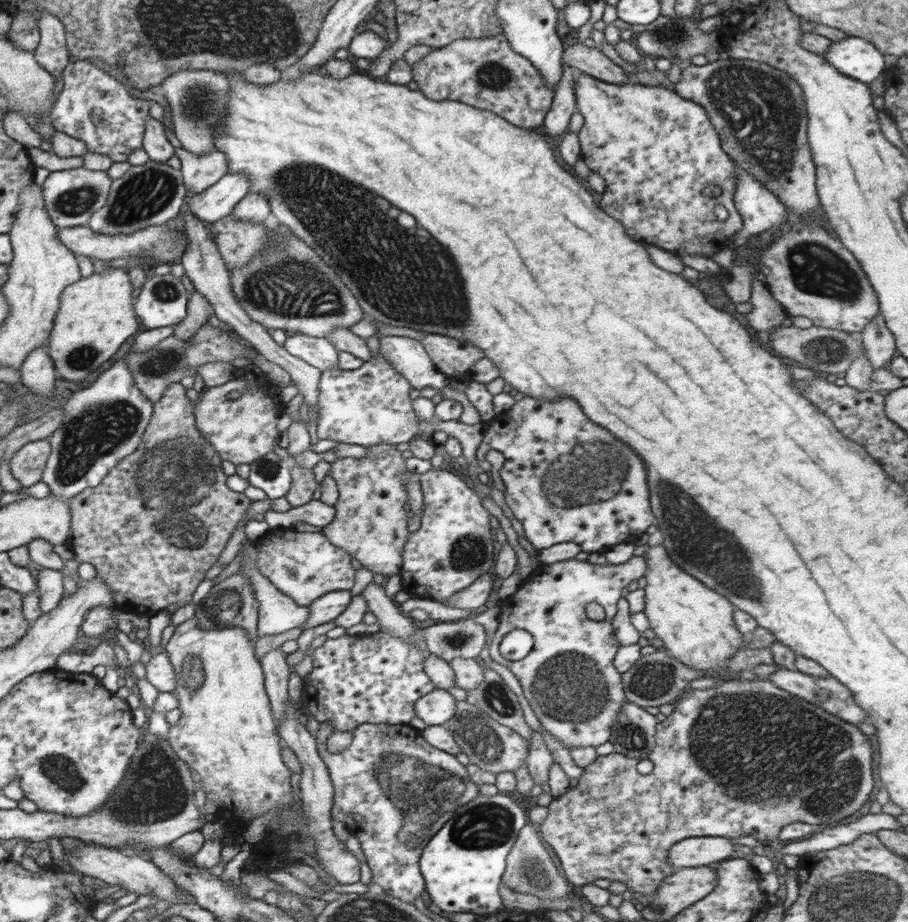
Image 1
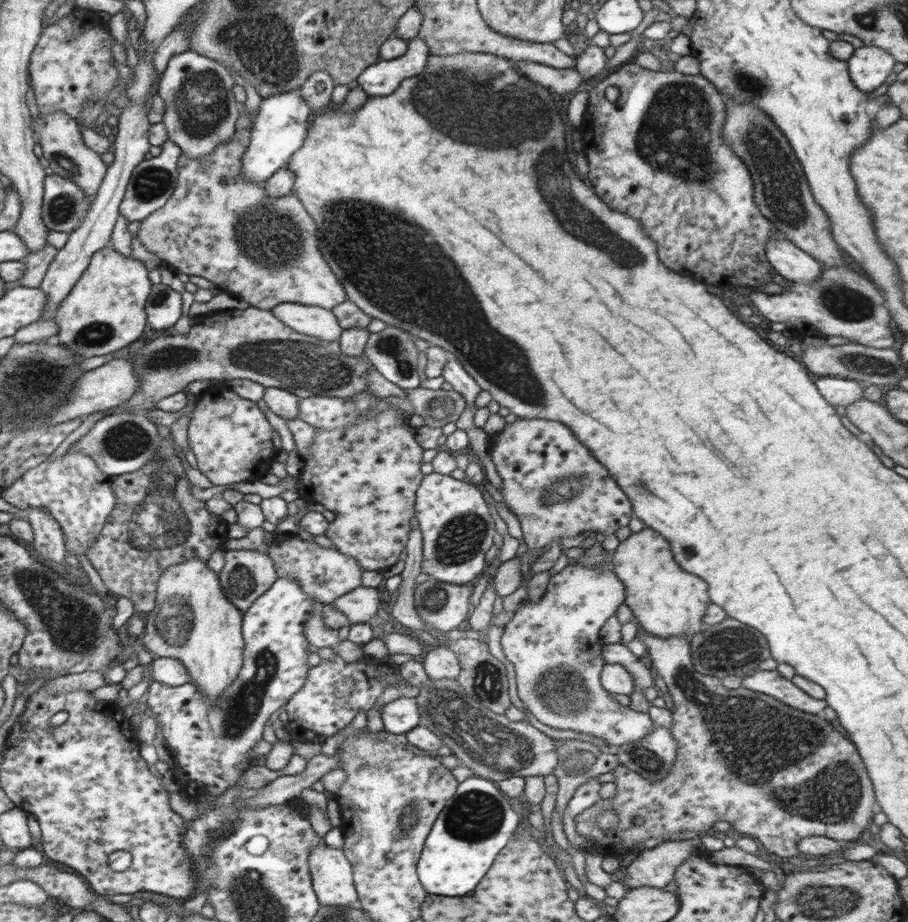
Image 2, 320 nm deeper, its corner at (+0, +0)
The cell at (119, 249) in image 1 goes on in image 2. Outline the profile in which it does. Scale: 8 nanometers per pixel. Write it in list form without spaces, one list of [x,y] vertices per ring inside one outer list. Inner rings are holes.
[[[242,106],[236,119],[234,138],[226,144],[222,142],[212,155],[198,160],[190,160],[181,155],[178,160],[178,180],[175,183],[174,194],[164,207],[141,220],[140,230],[135,236],[139,237],[147,250],[157,254],[162,262],[170,265],[177,273],[205,278],[226,293],[245,300],[252,307],[271,310],[283,302],[296,302],[308,306],[321,306],[332,311],[348,298],[342,283],[338,281],[318,250],[316,224],[310,218],[310,214],[294,194],[282,198],[268,198],[264,192],[264,184],[242,180],[242,158],[250,145],[250,134],[256,115],[257,111],[247,113]]]

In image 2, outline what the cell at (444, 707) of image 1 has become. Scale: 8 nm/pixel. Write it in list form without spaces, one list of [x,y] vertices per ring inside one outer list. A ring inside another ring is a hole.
[[[400,698],[381,708],[384,730],[392,734],[406,734],[420,725],[421,714],[415,698]]]

